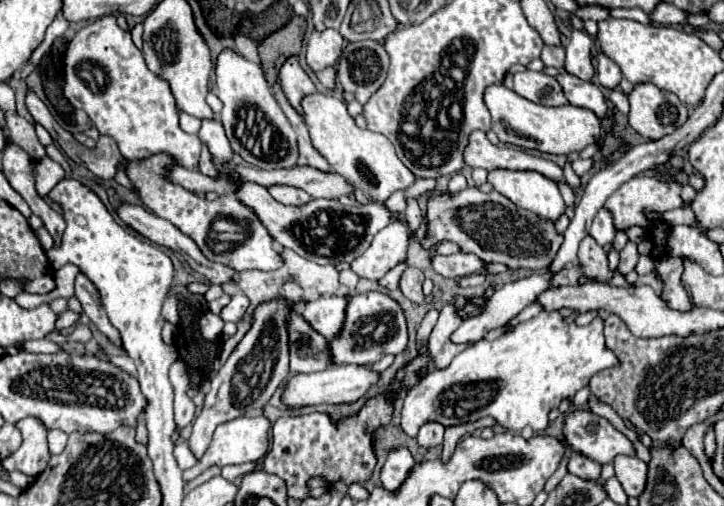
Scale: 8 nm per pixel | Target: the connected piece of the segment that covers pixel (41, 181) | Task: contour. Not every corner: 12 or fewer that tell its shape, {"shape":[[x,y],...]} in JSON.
{"shape":[[36,162],[36,192],[46,198],[64,178],[58,162]]}

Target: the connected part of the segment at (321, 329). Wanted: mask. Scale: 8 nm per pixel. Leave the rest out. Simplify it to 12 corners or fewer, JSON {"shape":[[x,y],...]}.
{"shape":[[320,296],[300,308],[324,338],[342,328],[346,298]]}

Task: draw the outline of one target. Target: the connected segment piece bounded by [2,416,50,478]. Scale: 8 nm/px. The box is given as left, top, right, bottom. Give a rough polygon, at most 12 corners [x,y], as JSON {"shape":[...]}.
{"shape":[[22,418],[22,446],[2,460],[32,478],[44,472],[50,450],[46,426]]}

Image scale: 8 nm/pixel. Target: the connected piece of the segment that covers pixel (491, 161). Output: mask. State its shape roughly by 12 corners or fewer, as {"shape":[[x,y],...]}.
{"shape":[[480,130],[470,134],[470,168],[536,170],[564,180],[554,162],[512,146],[494,146]]}

